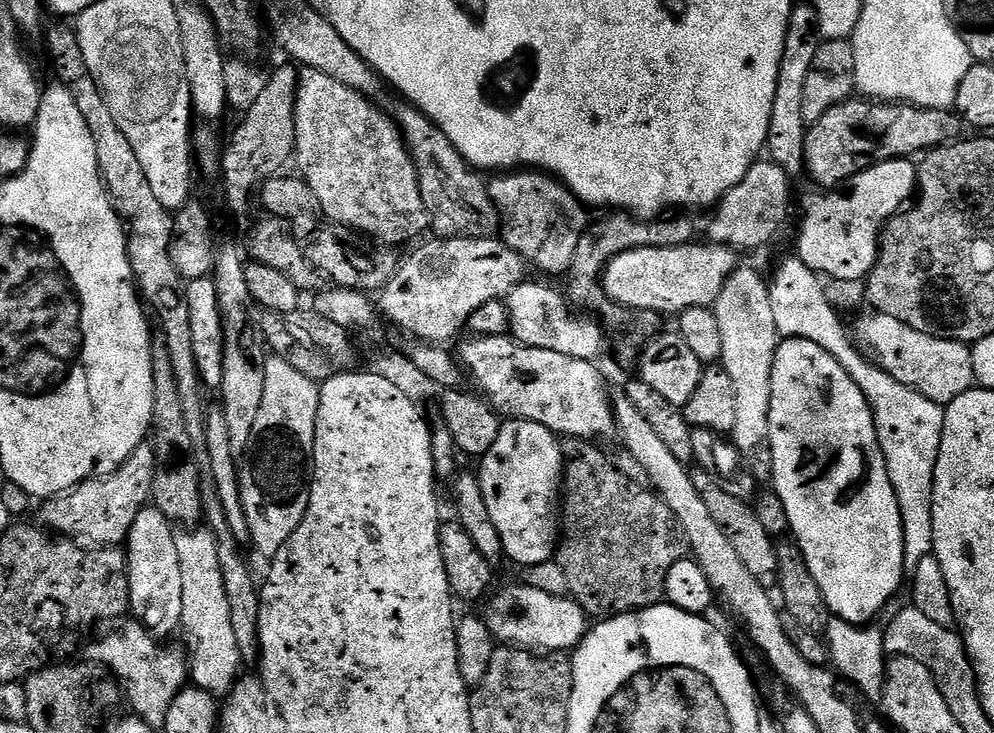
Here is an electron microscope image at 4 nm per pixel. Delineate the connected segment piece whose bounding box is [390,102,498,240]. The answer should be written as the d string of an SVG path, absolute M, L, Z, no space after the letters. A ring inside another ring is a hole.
M407 102L401 105L401 108L391 109L390 115L396 121L400 135L404 137L404 143L408 145L408 152L412 156L431 231L444 238L462 240L487 237L491 233L488 231L497 227L498 217L485 177L480 177L483 175L460 157L450 138L442 134L433 120Z

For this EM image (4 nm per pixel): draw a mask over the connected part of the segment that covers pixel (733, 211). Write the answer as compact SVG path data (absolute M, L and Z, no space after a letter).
M761 158L750 166L746 178L726 193L711 213L707 239L733 250L760 248L776 236L780 228L780 208L788 204L789 173L778 162Z

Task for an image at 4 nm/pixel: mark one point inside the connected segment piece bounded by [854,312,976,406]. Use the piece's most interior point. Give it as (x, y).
(940, 369)

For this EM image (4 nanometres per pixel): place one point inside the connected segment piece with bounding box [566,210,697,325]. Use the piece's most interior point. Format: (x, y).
(602, 240)

